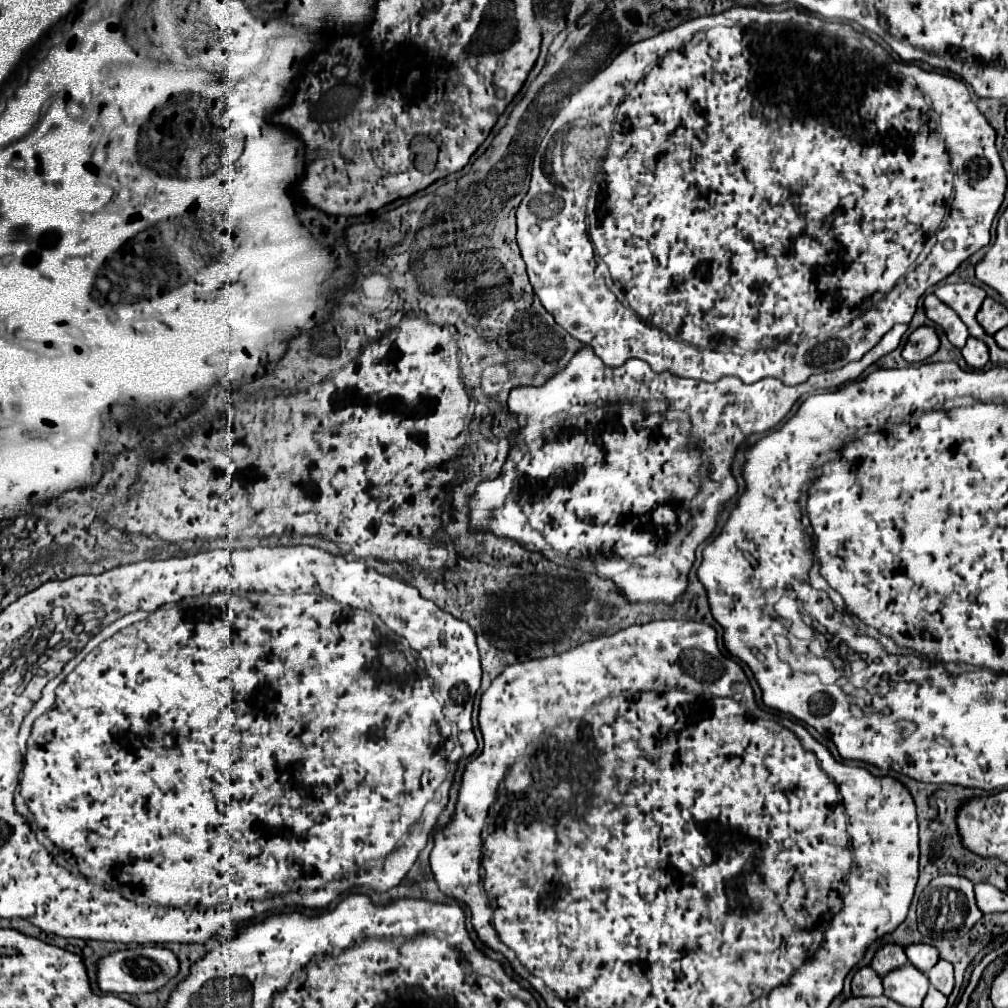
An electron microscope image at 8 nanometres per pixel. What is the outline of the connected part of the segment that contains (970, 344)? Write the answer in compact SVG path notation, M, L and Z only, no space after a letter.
M973 337L967 339L965 347L961 349L961 355L963 355L965 363L973 369L983 369L989 363L989 351L985 349L985 343L977 341Z

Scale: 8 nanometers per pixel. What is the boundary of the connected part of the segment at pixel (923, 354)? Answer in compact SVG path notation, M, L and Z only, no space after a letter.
M923 325L923 327L917 327L909 335L901 355L909 363L921 363L921 361L929 359L937 351L937 347L939 347L939 337L937 337L935 329Z

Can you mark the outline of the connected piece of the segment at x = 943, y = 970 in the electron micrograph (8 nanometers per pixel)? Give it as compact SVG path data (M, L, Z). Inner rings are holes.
M939 961L929 973L927 973L927 977L929 977L929 983L935 987L935 989L939 989L941 993L945 993L945 995L949 995L951 993L951 989L953 989L953 965L949 963L949 961Z

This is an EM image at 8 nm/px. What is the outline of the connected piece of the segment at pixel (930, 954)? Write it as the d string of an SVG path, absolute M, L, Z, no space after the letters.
M909 945L905 947L905 953L921 973L927 973L939 961L939 953L931 945Z

